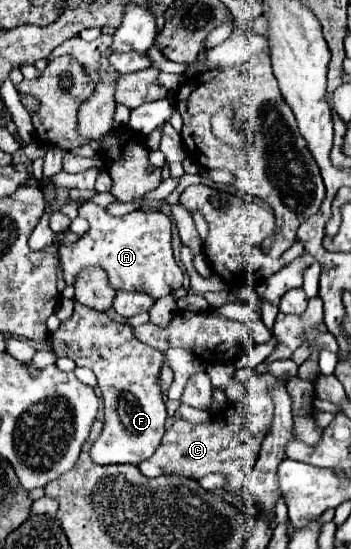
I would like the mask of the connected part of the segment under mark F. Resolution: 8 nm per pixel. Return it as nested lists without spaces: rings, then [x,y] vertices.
[[[74,301],[74,315],[60,323],[52,333],[52,349],[58,357],[70,357],[78,367],[88,367],[98,379],[104,397],[104,429],[90,447],[90,459],[100,465],[130,463],[138,465],[154,455],[164,435],[166,405],[158,387],[158,371],[162,369],[164,355],[138,341],[132,327],[116,323],[102,311],[94,311]]]

